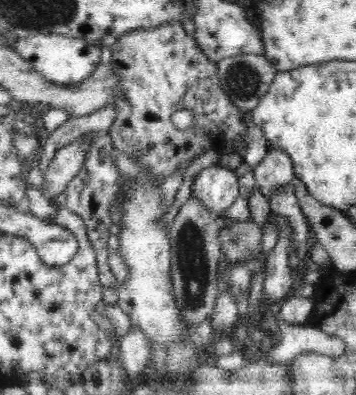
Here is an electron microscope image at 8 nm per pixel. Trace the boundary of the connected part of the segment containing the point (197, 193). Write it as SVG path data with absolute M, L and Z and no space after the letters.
M209 166L203 169L191 185L192 196L201 201L208 211L218 215L228 209L239 195L238 176L232 169Z

